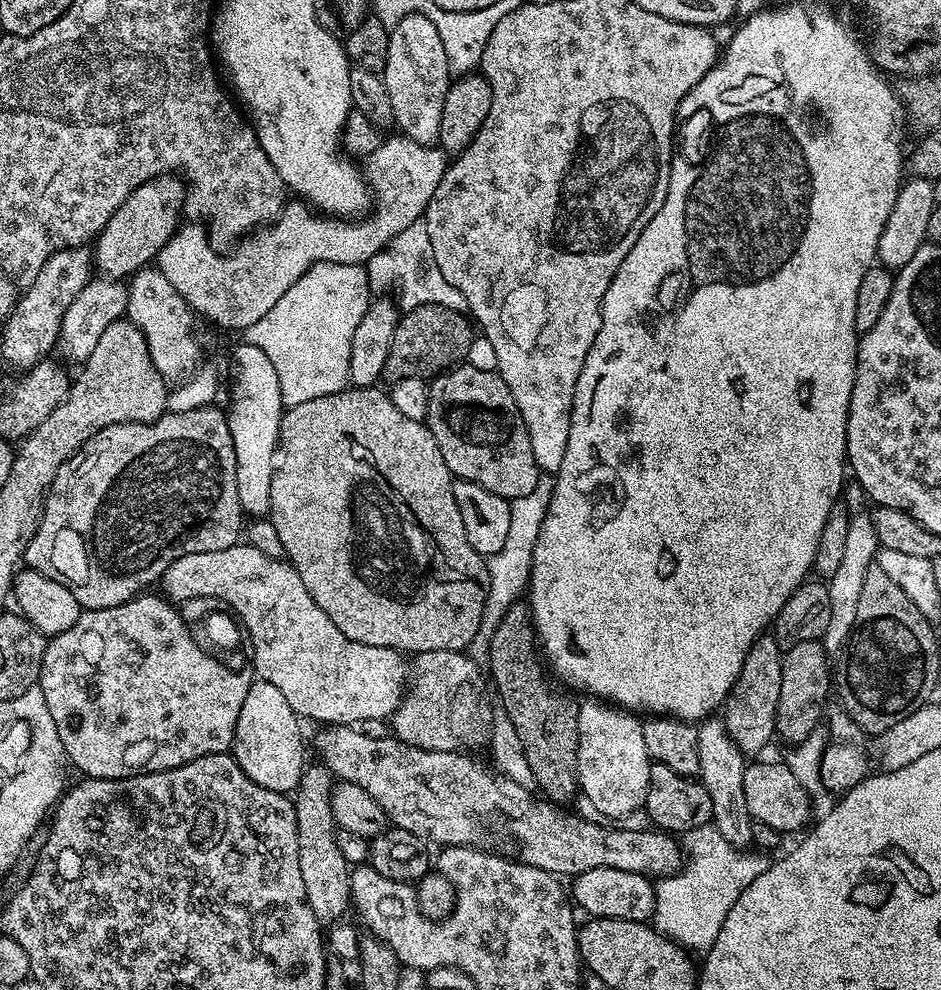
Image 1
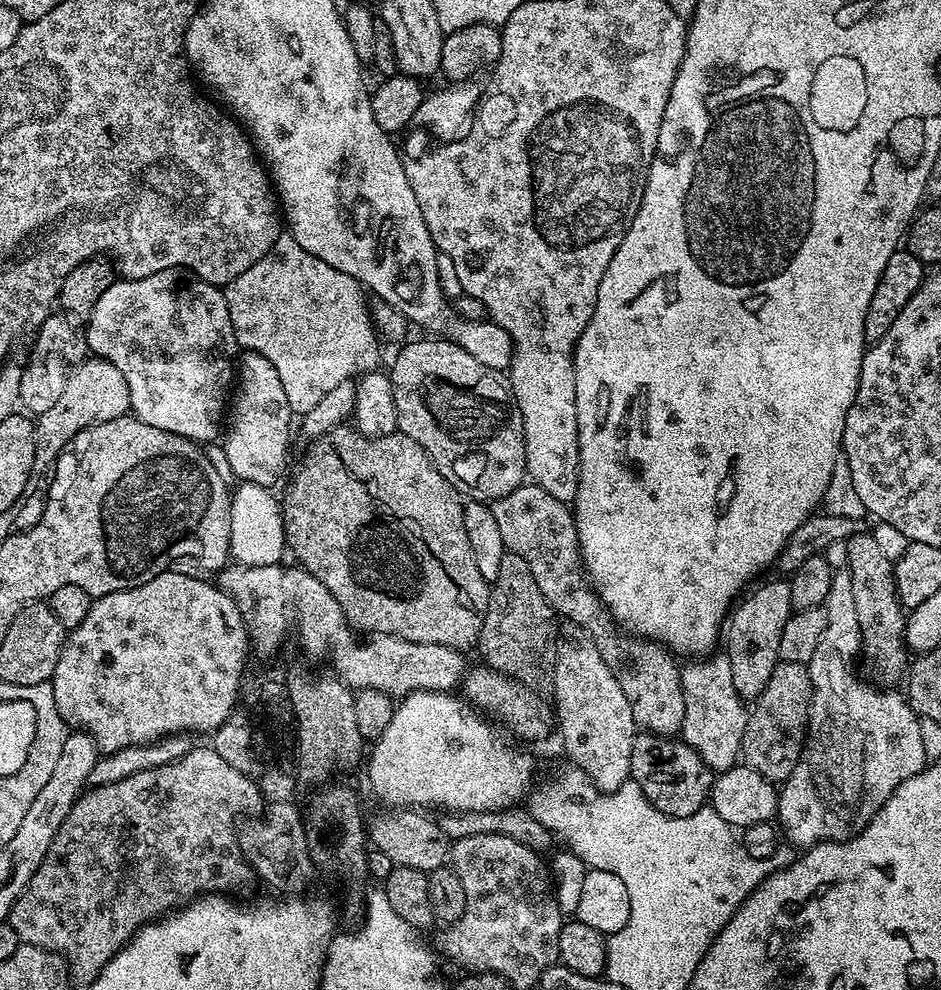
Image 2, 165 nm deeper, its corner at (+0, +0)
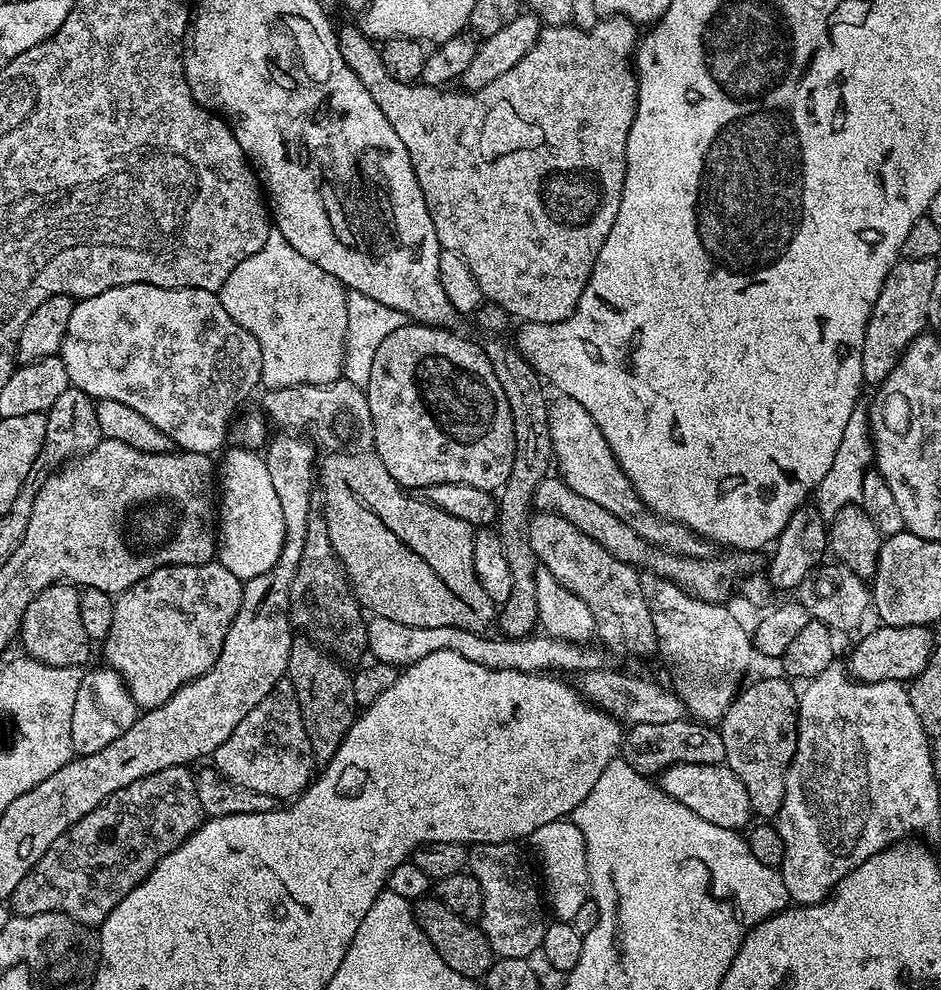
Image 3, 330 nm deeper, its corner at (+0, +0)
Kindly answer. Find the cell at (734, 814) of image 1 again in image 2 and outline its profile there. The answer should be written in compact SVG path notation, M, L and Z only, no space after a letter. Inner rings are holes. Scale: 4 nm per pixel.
M714 654L687 664L680 675L683 701L686 702L681 739L703 758L708 768L717 773L725 772L735 767L740 758L742 735L748 721L747 705L734 687L727 655Z

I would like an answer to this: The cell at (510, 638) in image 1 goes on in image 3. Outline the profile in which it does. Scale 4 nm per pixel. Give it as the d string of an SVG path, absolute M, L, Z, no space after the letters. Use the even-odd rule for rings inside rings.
M484 304L479 305L474 312L474 318L476 318L477 326L485 333L484 340L481 339L480 345L489 358L491 365L494 366L494 376L498 378L498 384L502 388L502 392L506 394L506 400L511 410L511 421L514 424L514 467L510 469L510 478L506 478L504 487L499 489L498 515L494 521L495 527L500 534L502 550L506 550L506 562L510 562L510 578L514 581L514 586L510 589L510 598L506 598L506 602L499 605L498 628L500 624L499 631L505 636L531 636L538 628L538 602L536 601L536 570L538 561L534 553L532 553L532 547L528 541L530 538L528 521L534 515L532 507L534 490L538 488L538 482L542 482L542 478L549 475L550 469L554 464L549 434L549 401L548 397L546 398L544 394L546 388L540 376L526 362L524 356L517 350L515 343L509 337L508 339L506 338L504 334L506 326L500 322L500 319L502 319L500 308L496 304L491 304L489 307Z

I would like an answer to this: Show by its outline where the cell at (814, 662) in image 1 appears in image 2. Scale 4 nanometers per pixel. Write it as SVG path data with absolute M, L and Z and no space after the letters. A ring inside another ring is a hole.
M781 660L766 690L750 708L746 730L742 735L740 756L748 767L758 770L767 780L783 782L798 766L808 734L808 715L812 705L812 682L807 664Z

